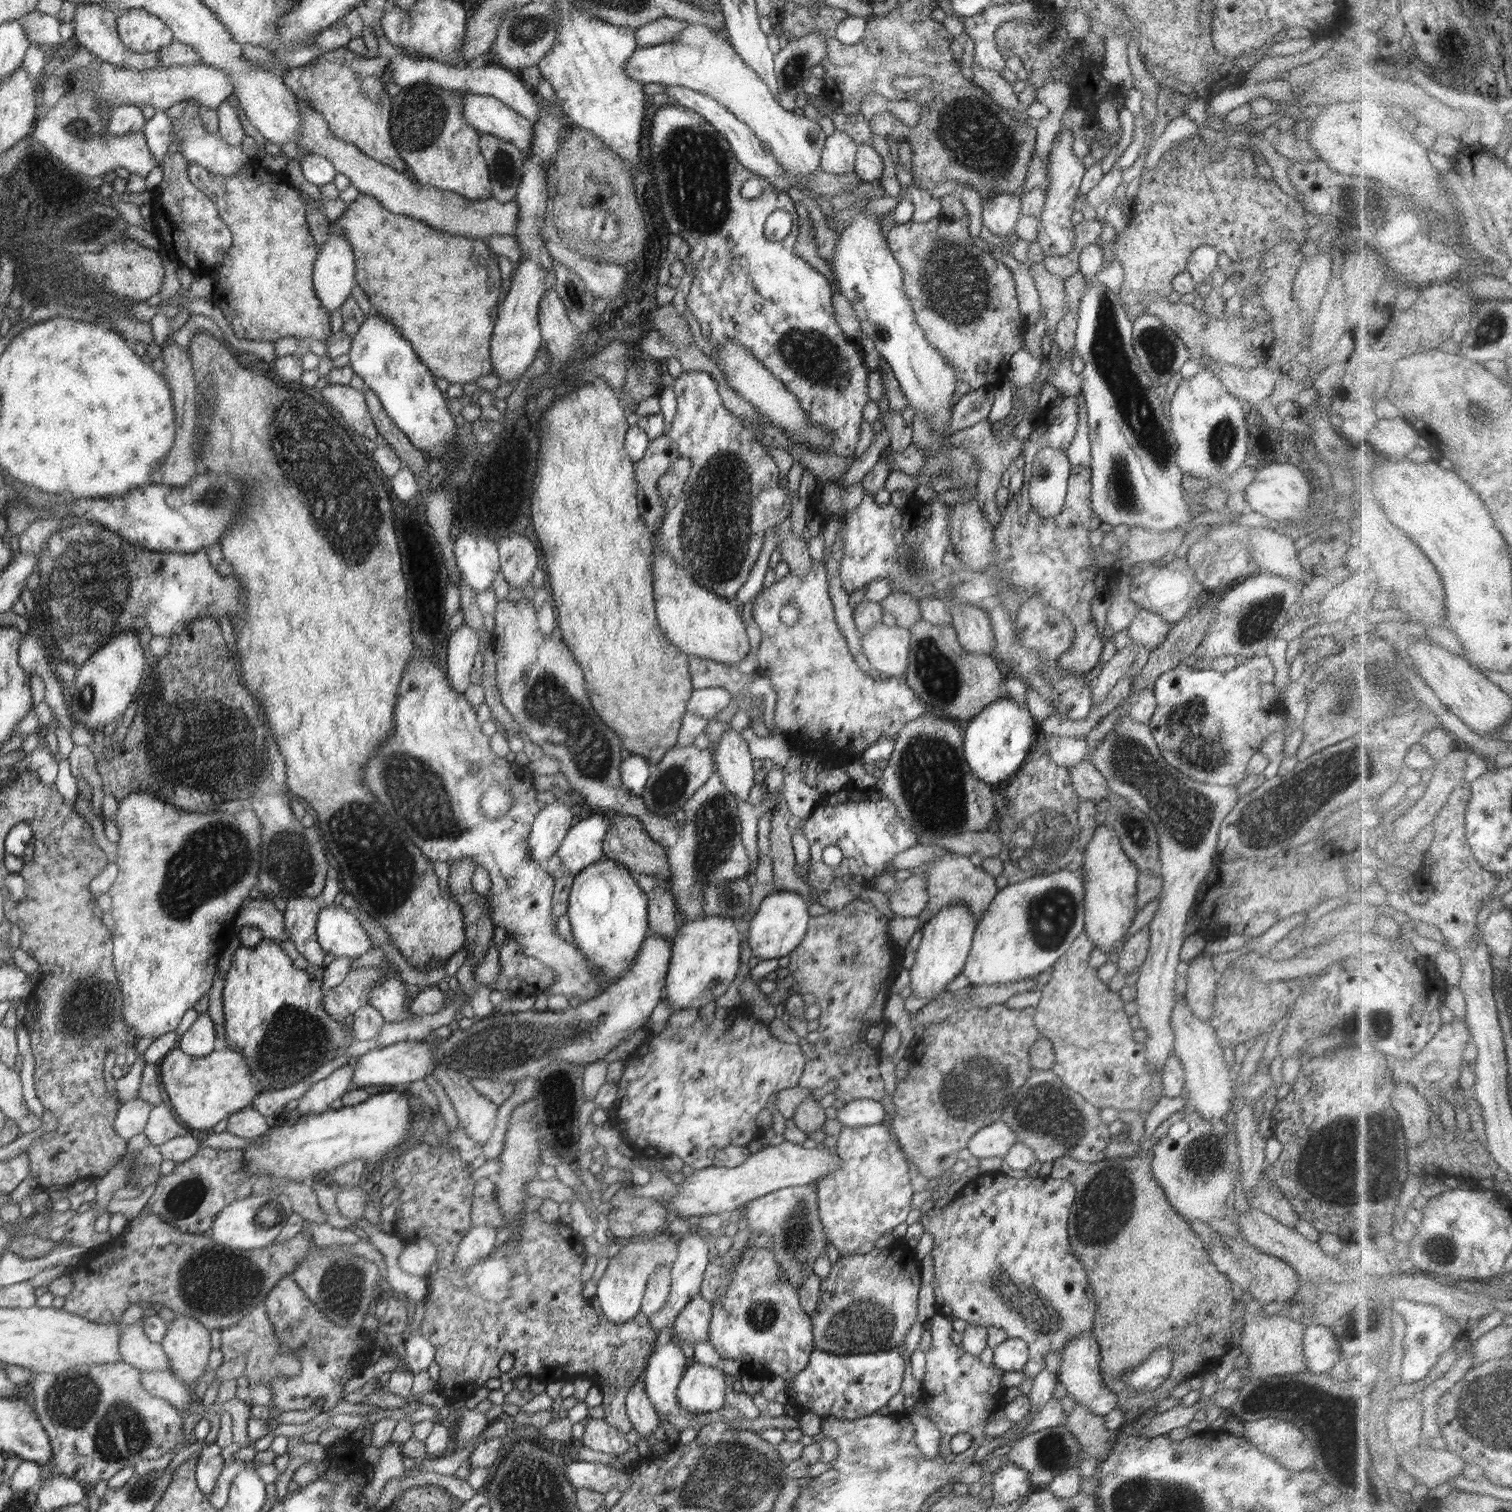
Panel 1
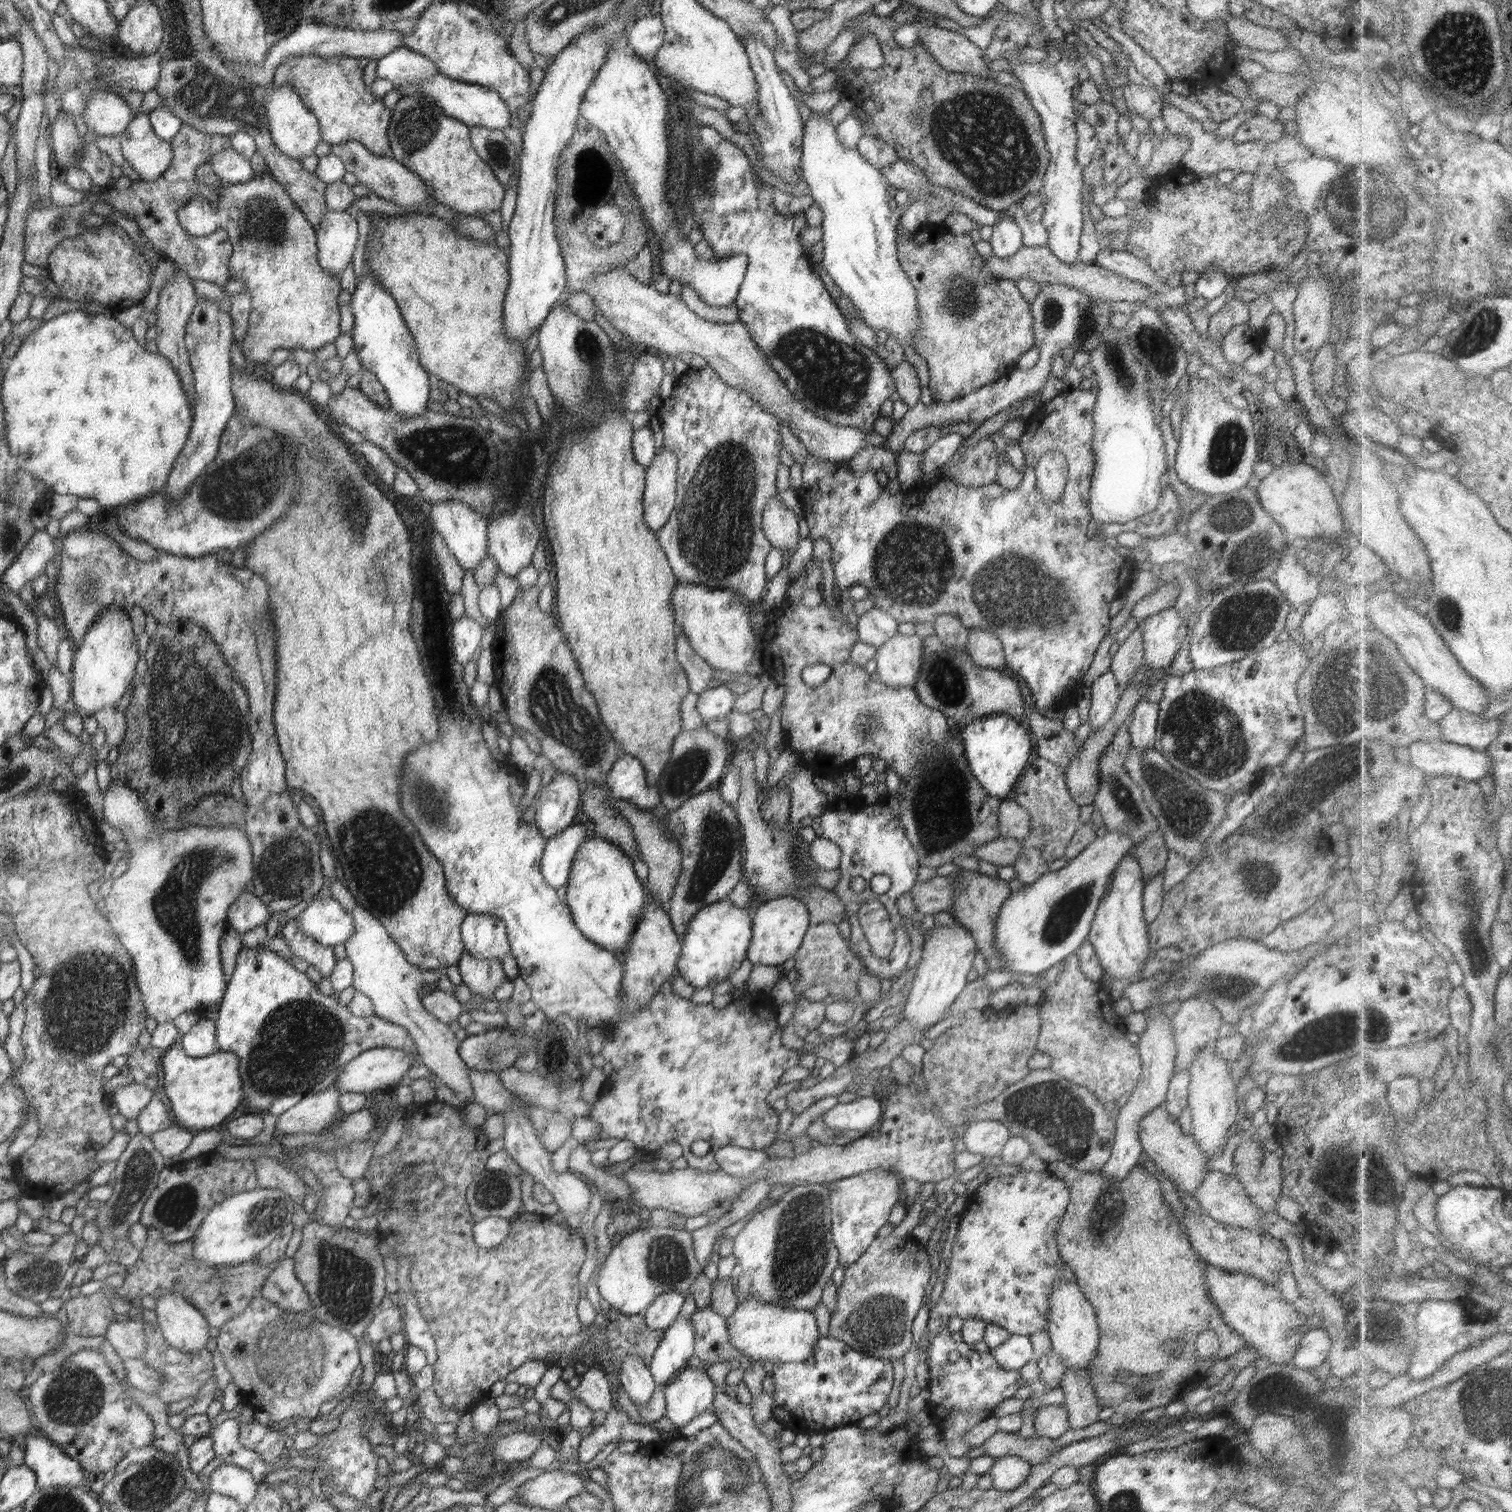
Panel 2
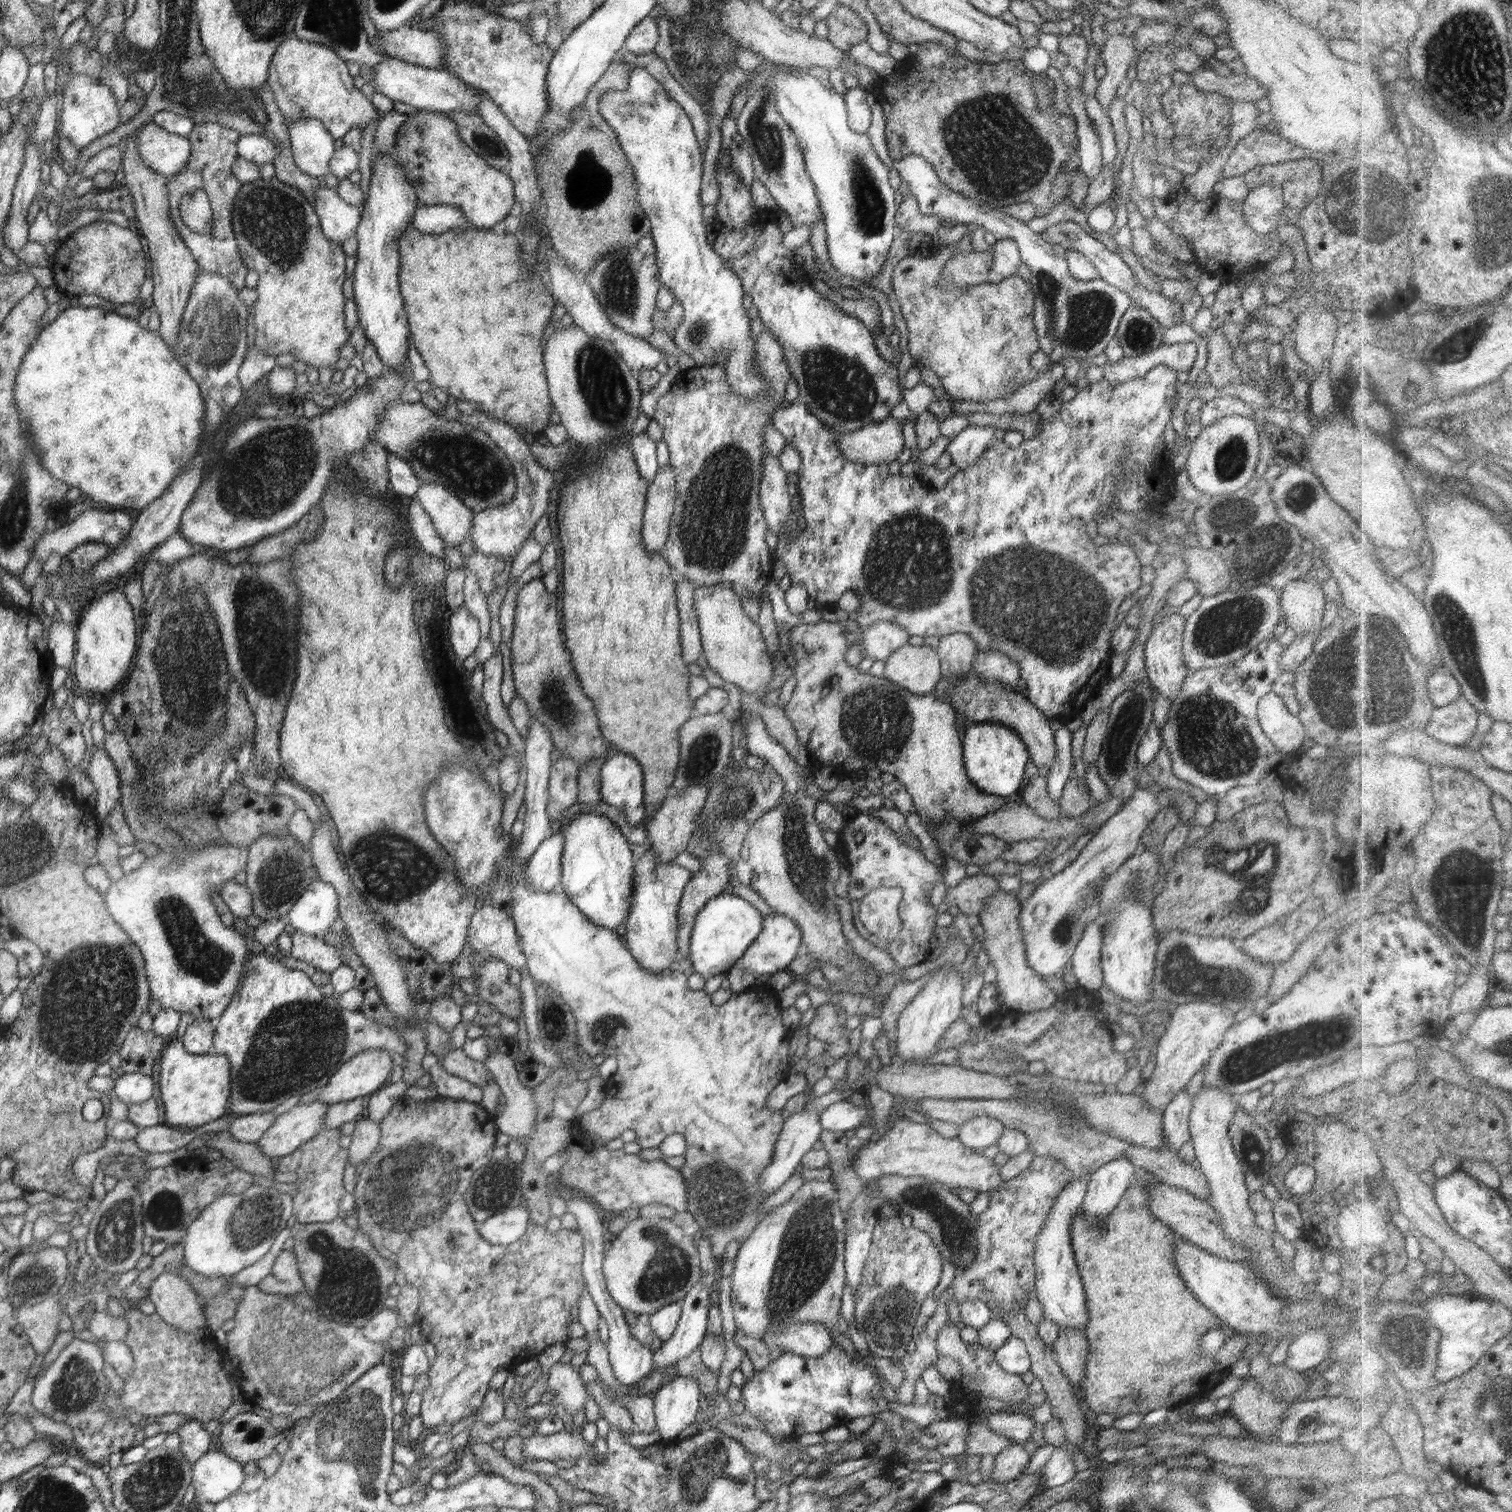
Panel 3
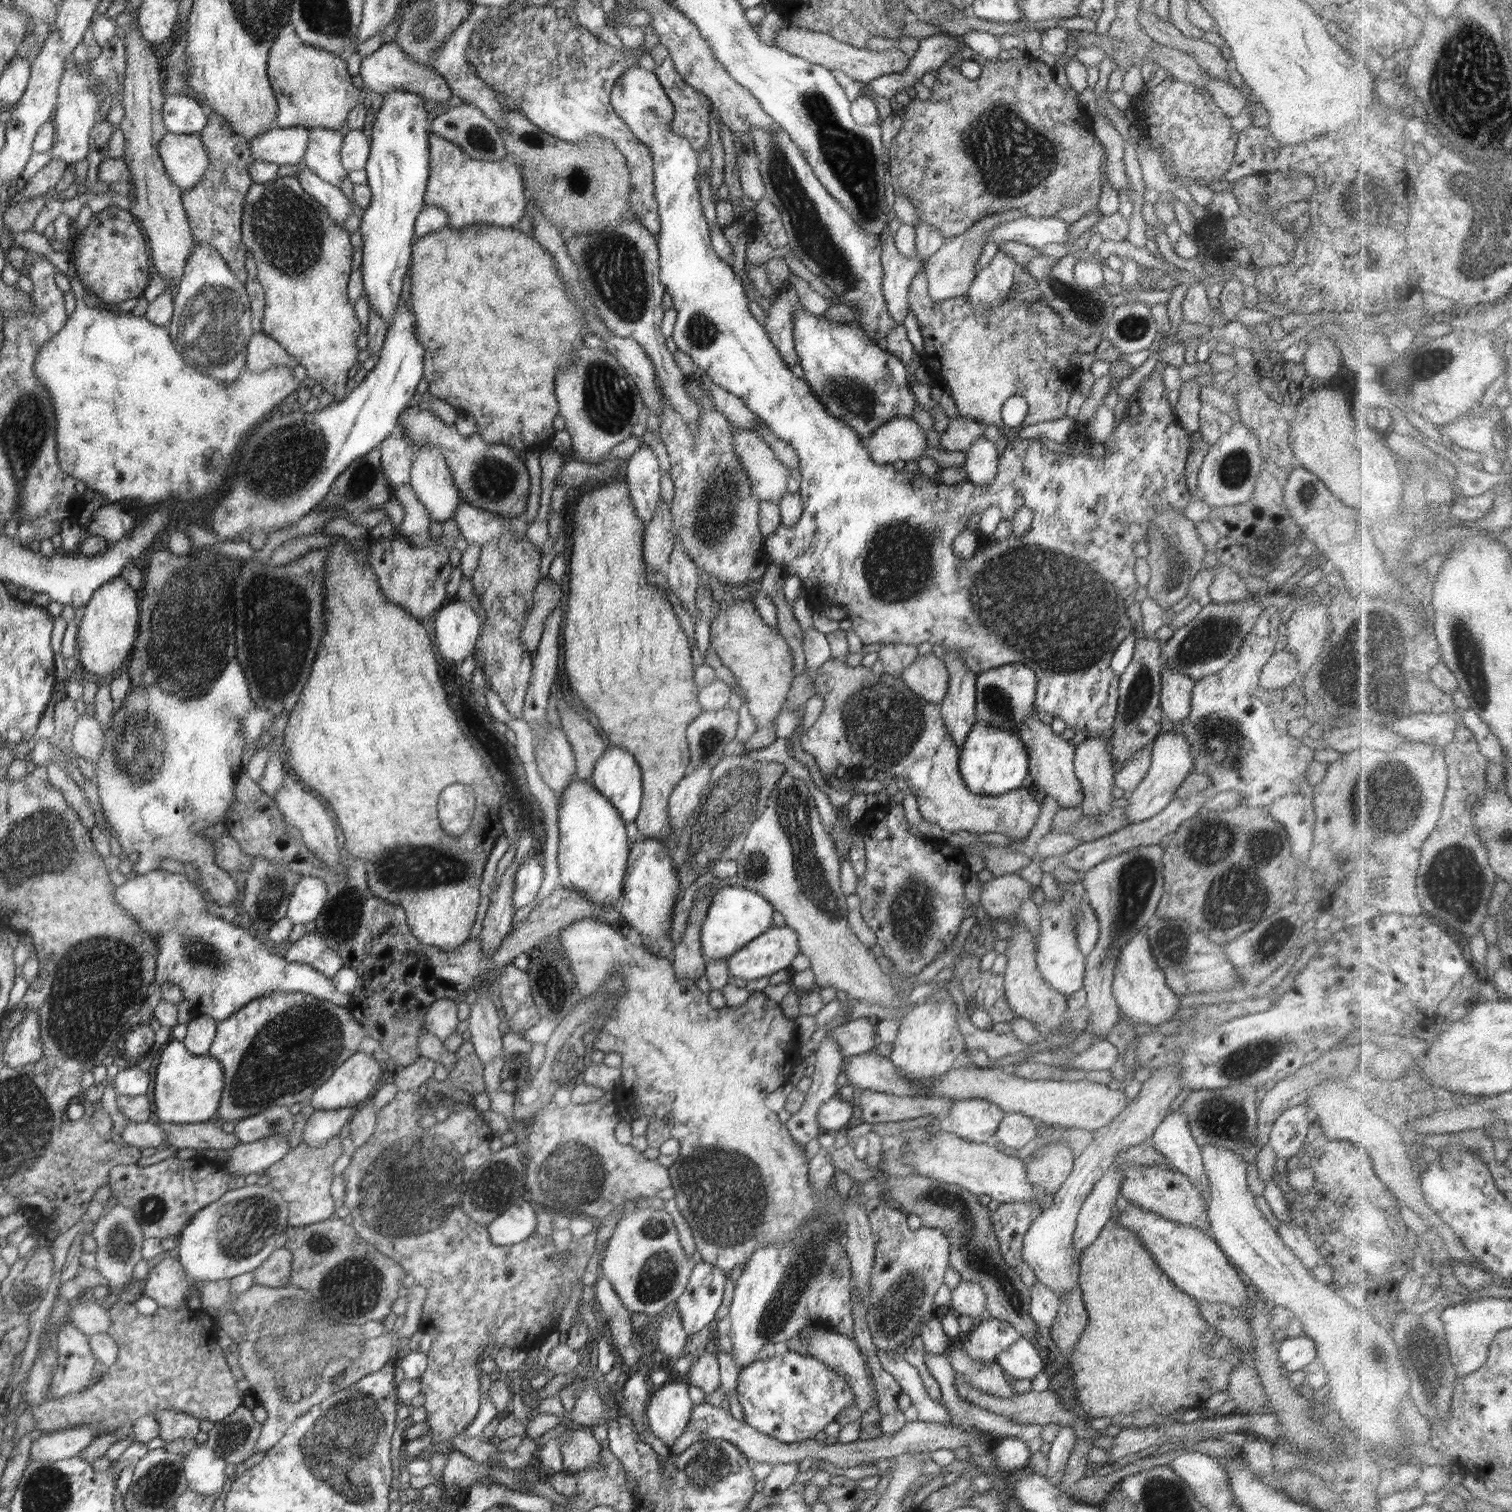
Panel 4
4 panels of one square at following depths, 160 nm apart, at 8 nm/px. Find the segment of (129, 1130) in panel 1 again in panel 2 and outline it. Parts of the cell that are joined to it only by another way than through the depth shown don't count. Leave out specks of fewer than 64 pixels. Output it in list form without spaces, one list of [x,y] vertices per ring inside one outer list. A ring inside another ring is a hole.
[[[132,1082],[128,1086],[116,1088],[112,1101],[119,1108],[119,1113],[126,1119],[137,1119],[149,1103],[155,1098],[155,1091]]]

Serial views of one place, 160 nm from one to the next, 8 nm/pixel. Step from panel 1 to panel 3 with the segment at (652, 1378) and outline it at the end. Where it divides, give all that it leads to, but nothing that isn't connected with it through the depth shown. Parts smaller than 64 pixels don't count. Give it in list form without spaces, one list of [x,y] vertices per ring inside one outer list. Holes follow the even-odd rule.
[[[699,1279],[693,1289],[680,1300],[682,1312],[676,1330],[653,1353],[656,1372],[665,1372],[667,1368],[674,1367],[679,1360],[699,1348],[707,1333],[708,1309],[715,1295],[714,1287],[704,1287]]]

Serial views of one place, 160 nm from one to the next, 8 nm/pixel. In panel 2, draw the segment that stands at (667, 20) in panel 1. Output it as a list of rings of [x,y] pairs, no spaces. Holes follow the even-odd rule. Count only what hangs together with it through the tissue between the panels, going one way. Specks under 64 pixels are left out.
[[[648,14],[625,27],[630,46],[648,64],[653,61],[665,39],[665,26],[660,14]]]

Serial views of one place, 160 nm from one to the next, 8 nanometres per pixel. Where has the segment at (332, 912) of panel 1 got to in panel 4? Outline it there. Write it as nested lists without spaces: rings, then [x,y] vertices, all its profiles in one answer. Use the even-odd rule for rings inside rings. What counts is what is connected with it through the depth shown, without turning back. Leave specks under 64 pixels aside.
[[[303,876],[289,900],[288,917],[294,924],[315,922],[326,907],[328,892],[321,878]]]

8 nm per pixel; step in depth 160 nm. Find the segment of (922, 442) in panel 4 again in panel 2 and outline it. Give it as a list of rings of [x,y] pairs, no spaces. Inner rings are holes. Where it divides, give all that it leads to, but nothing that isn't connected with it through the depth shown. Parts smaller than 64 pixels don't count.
[[[623,268],[594,277],[588,282],[585,292],[592,296],[600,314],[616,330],[630,337],[633,343],[644,344],[651,351],[665,357],[690,352],[704,358],[707,366],[728,387],[747,392],[764,411],[772,413],[780,423],[785,422],[810,454],[829,461],[847,461],[870,445],[863,441],[864,435],[869,431],[842,426],[806,410],[800,404],[801,400],[786,386],[785,380],[762,356],[744,323],[714,323],[702,319],[688,309],[680,295],[658,292],[654,284],[636,280],[632,275],[626,274]]]

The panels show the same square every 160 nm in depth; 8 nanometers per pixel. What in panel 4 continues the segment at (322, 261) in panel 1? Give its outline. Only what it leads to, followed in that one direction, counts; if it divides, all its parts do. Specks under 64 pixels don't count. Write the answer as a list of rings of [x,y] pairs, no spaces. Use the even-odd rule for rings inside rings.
[[[303,164],[299,168],[297,179],[306,193],[326,206],[326,212],[336,224],[345,226],[346,219],[353,214],[352,204],[338,186],[322,180]]]

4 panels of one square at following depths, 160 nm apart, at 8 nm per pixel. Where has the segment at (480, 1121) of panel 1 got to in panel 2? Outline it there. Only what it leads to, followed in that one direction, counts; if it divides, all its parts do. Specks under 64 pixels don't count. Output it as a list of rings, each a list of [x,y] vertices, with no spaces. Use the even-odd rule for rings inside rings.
[[[331,881],[330,893],[347,910],[353,918],[355,929],[352,936],[345,943],[346,956],[353,964],[354,978],[352,988],[365,994],[371,1001],[378,1017],[402,1025],[412,1034],[417,1045],[417,1054],[421,1062],[426,1065],[431,1074],[435,1074],[440,1085],[447,1086],[456,1094],[464,1094],[464,1104],[474,1103],[476,1097],[470,1084],[469,1068],[459,1055],[460,1040],[456,1039],[449,1024],[438,1020],[430,1014],[421,1003],[423,987],[434,985],[441,977],[439,970],[422,970],[412,966],[407,960],[403,950],[394,942],[387,928],[368,910],[360,906],[350,890],[338,882]]]

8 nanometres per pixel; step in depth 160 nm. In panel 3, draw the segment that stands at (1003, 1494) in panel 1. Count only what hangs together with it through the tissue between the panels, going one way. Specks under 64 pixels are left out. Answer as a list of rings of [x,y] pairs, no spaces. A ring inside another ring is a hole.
[[[1011,1441],[1008,1448],[1002,1449],[995,1456],[991,1479],[998,1483],[1017,1479],[1029,1465],[1030,1459],[1031,1446]]]

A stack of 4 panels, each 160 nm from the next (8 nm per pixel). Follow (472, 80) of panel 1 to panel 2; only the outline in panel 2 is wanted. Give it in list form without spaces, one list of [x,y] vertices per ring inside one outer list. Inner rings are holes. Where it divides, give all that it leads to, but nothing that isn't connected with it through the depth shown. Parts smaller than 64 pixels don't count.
[[[398,47],[379,59],[377,74],[380,78],[390,80],[394,87],[409,82],[423,82],[432,78],[439,68],[423,54],[408,47]]]

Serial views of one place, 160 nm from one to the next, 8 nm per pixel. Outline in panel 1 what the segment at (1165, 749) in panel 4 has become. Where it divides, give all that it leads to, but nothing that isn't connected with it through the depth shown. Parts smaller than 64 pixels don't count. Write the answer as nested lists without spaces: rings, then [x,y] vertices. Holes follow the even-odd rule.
[[[1083,868],[1010,882],[978,920],[963,973],[969,984],[1007,985],[1048,971],[1085,930]]]

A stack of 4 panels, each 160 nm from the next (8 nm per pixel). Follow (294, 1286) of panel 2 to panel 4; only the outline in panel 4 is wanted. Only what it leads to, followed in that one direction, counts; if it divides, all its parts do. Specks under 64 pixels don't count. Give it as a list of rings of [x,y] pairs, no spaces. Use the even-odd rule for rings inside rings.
[[[286,1248],[272,1252],[254,1271],[255,1284],[270,1288],[285,1287],[293,1270],[293,1253]]]

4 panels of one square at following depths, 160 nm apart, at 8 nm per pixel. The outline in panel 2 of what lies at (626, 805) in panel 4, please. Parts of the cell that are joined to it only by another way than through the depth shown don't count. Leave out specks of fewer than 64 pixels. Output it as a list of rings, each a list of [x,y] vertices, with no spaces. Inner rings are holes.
[[[621,754],[612,765],[608,776],[606,777],[606,788],[612,791],[612,794],[619,799],[627,800],[630,804],[635,804],[640,810],[650,810],[652,807],[659,807],[659,794],[656,786],[647,781],[647,776],[638,758]]]

